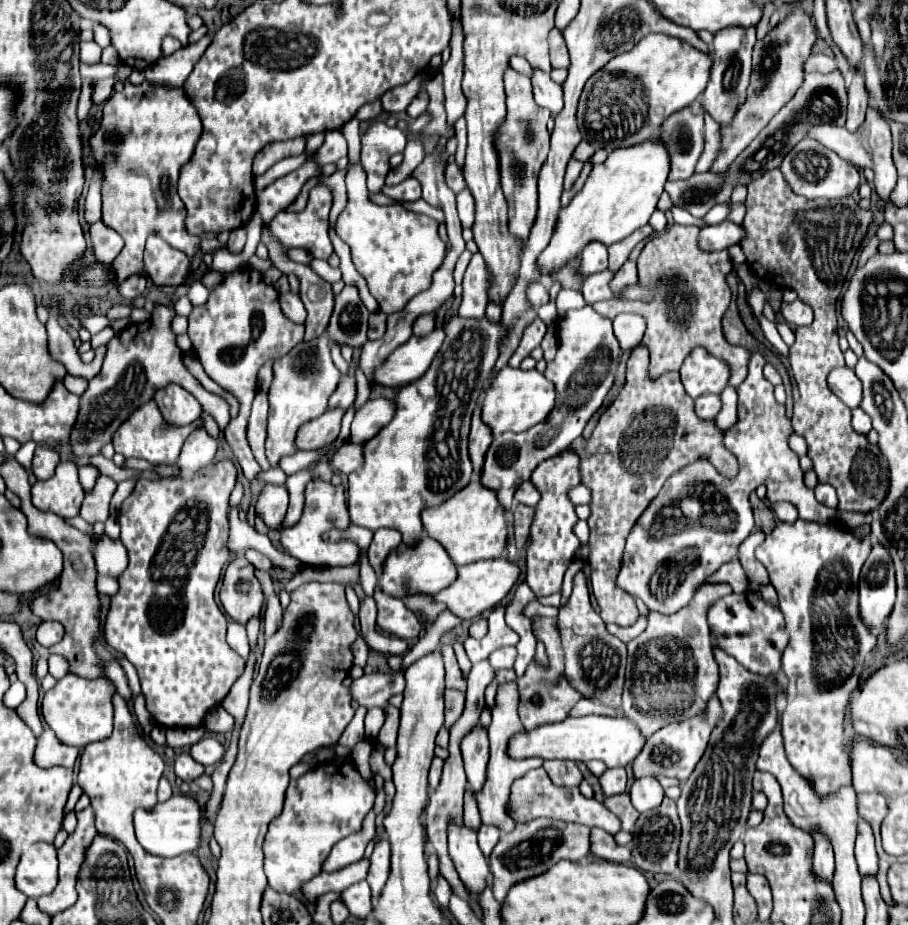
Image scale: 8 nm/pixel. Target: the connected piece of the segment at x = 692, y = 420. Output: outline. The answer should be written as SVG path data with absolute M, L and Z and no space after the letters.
M638 344L632 348L626 364L626 384L618 398L602 412L590 440L578 438L572 448L580 456L582 484L592 490L590 526L590 580L592 592L606 624L632 626L638 618L636 602L624 590L618 590L616 576L622 568L622 550L626 538L638 518L646 512L652 498L658 496L666 478L682 470L690 462L706 458L718 472L726 472L730 462L730 478L738 474L738 460L722 446L722 430L714 420L702 420L694 412L694 400L684 392L678 372L666 372L656 380L648 378L648 348Z

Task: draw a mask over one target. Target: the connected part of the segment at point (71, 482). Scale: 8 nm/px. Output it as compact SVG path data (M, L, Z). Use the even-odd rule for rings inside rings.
M60 462L52 478L38 480L32 486L32 504L62 518L78 516L82 500L84 490L78 482L78 466L74 462Z

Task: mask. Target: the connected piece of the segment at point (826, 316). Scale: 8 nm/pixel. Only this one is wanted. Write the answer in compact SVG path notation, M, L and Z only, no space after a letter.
M776 168L748 184L746 218L742 222L748 234L740 244L748 264L762 280L796 290L798 298L814 312L810 326L796 328L796 342L788 350L788 360L800 390L792 426L808 444L808 456L814 462L818 480L836 488L840 500L838 510L864 514L878 512L878 506L886 498L886 458L882 458L878 444L868 442L866 434L854 432L850 424L852 410L830 392L826 378L830 370L844 366L844 354L838 346L836 302L854 254L862 246L862 236L872 222L874 212L860 208L852 196L840 200L806 200L796 196Z

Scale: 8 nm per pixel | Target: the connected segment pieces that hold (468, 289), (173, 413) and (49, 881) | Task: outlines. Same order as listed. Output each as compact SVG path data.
M474 254L464 274L464 294L458 314L464 318L482 318L488 304L488 272L482 254Z
M170 384L158 390L154 396L154 402L158 404L164 420L174 426L192 424L202 414L200 402L192 394L188 394L182 386L176 386L176 384Z
M38 842L22 850L16 872L16 888L28 898L50 894L58 882L58 860L54 844Z

